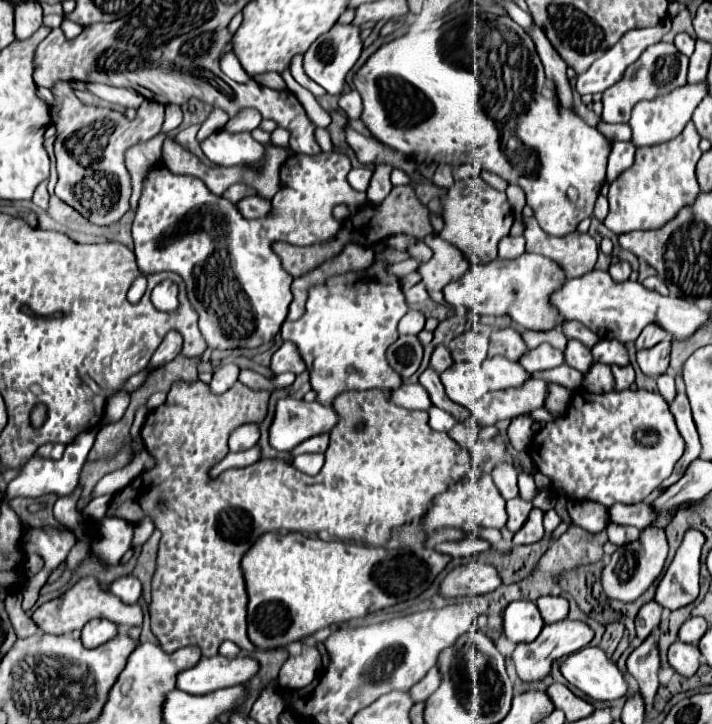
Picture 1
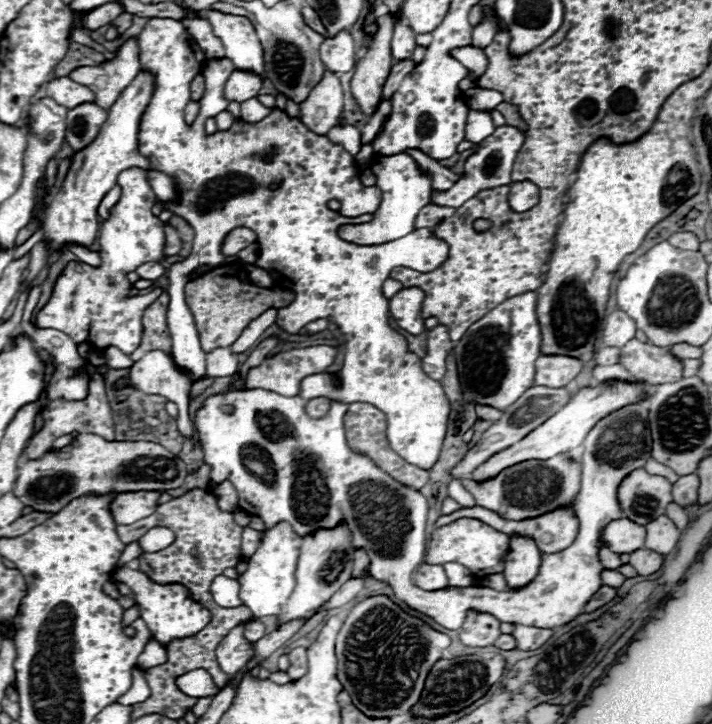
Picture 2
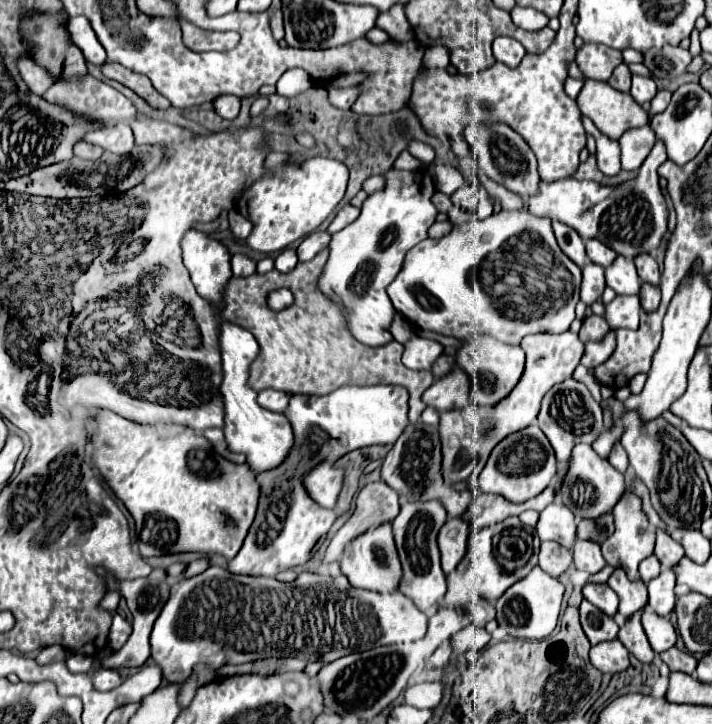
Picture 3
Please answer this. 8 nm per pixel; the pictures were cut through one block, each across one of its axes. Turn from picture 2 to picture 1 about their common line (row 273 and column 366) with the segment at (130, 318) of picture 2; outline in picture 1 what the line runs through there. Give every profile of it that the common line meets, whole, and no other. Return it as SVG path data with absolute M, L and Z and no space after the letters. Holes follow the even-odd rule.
M474 6L464 16L440 18L436 22L428 22L424 18L418 18L410 26L408 34L384 44L382 48L378 48L368 58L368 62L356 72L354 86L362 94L362 100L364 100L362 122L372 132L372 136L376 140L380 140L382 144L388 144L390 148L394 148L394 150L398 150L406 156L412 156L412 160L416 160L416 162L428 162L428 158L430 158L436 164L446 162L446 164L457 164L459 166L467 162L473 164L474 161L477 164L482 164L484 170L490 170L490 172L502 176L508 184L518 184L520 188L524 188L526 198L528 198L528 206L532 204L530 208L534 210L534 218L540 222L540 226L546 234L550 234L550 236L570 234L570 232L576 230L576 226L584 218L590 218L594 214L594 204L598 200L602 184L606 182L606 164L608 164L608 156L610 156L610 150L612 150L612 142L606 140L596 128L586 124L576 112L558 106L558 98L556 98L554 88L546 88L544 66L540 64L540 56L536 52L536 46L532 44L532 38L510 16L486 14L486 12L480 12Z

